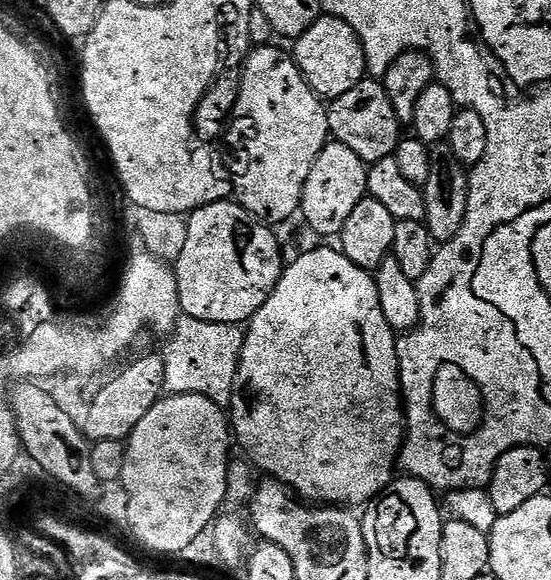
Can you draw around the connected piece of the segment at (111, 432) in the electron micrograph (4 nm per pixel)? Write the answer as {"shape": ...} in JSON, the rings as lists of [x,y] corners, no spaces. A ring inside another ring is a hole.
{"shape":[[[144,356],[136,360],[125,372],[120,372],[96,397],[91,397],[88,417],[84,425],[84,435],[89,441],[110,442],[111,440],[127,441],[128,435],[150,414],[150,410],[165,395],[164,390],[164,356]]]}

